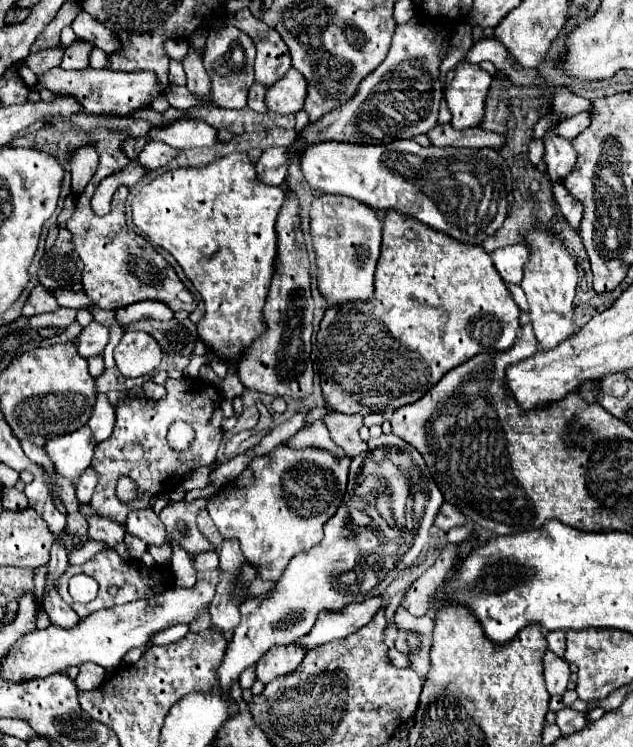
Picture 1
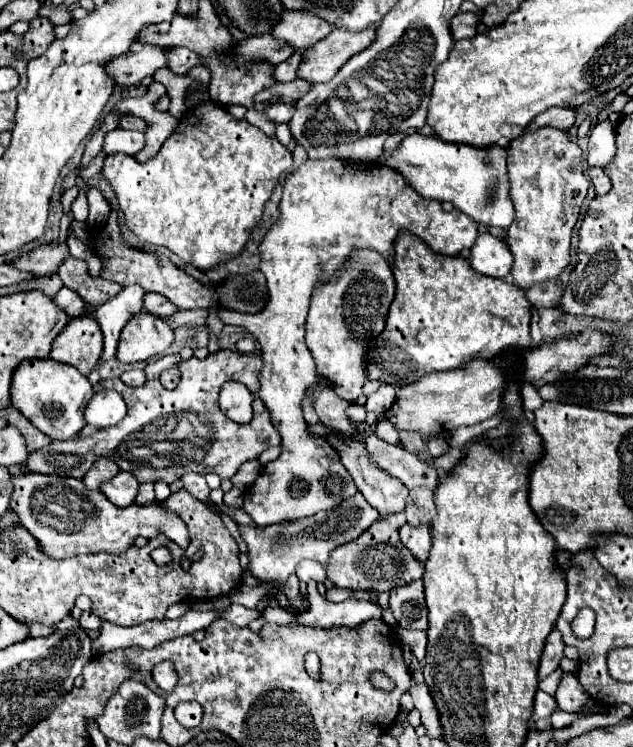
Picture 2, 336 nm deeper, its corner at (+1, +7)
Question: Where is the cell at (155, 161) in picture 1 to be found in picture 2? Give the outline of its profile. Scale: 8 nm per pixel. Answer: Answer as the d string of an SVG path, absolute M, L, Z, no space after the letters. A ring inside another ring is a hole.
M117 128L113 132L109 132L105 136L105 144L103 144L103 152L107 156L111 154L137 154L139 150L143 150L145 146L145 136L139 130L123 130Z

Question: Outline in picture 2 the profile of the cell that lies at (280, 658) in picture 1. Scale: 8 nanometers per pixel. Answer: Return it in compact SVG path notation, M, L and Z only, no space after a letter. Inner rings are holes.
M307 584L307 598L313 600L313 606L303 612L303 624L313 628L341 628L341 626L357 626L363 620L379 618L381 620L381 608L375 604L369 604L365 600L349 598L345 602L329 602L317 592L317 584Z

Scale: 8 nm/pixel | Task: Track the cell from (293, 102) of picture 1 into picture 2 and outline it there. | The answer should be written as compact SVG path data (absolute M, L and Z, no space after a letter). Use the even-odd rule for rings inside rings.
M375 26L355 34L347 34L347 30L333 30L327 38L319 40L301 54L297 76L309 84L329 82L347 62L347 58L359 54L359 50L365 50L373 38Z

